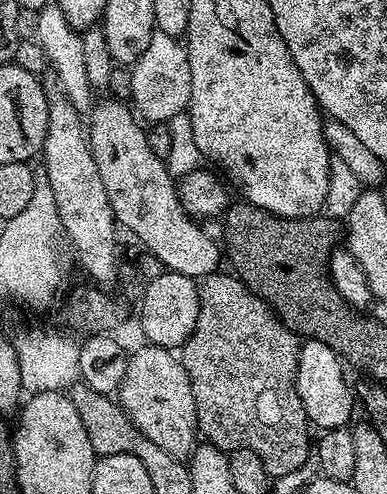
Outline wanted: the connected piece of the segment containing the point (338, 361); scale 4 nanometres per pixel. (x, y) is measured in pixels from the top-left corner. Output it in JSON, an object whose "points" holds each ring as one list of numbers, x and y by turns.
{"points":[[313,338,301,341,296,365,296,391,302,400,302,408,309,423,313,427,320,426,321,431,339,430,353,421,354,386,352,390,344,370,346,371,345,363,340,355,334,352,334,348,330,348,330,344,322,344,322,340]]}

